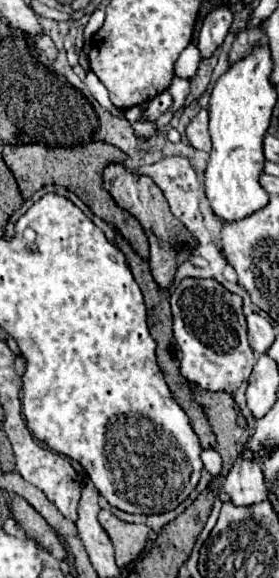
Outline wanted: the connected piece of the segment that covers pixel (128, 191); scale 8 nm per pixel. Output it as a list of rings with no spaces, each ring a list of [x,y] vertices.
[[[113,163],[113,165],[105,167],[103,183],[105,183],[105,189],[111,193],[111,197],[115,199],[115,203],[121,209],[129,211],[143,225],[145,235],[149,239],[149,247],[151,247],[149,267],[151,267],[153,279],[163,289],[171,287],[179,263],[183,263],[191,255],[191,251],[195,249],[195,239],[191,239],[189,231],[179,223],[179,219],[175,219],[171,215],[167,201],[163,199],[163,193],[159,191],[159,187],[155,187],[155,183],[149,177],[129,173],[129,171],[125,171],[123,165]]]

